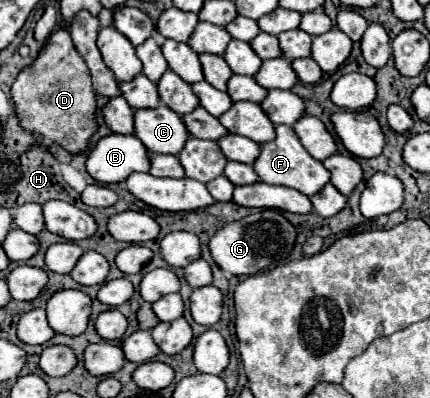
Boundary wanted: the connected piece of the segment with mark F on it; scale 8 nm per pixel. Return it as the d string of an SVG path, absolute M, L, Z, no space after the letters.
M276 125L276 133L278 137L270 143L262 145L262 153L254 163L254 169L260 177L260 181L268 183L268 185L284 185L290 189L296 189L308 197L316 195L326 183L330 183L330 171L316 159L312 159L312 155L302 147L296 131L288 125Z

